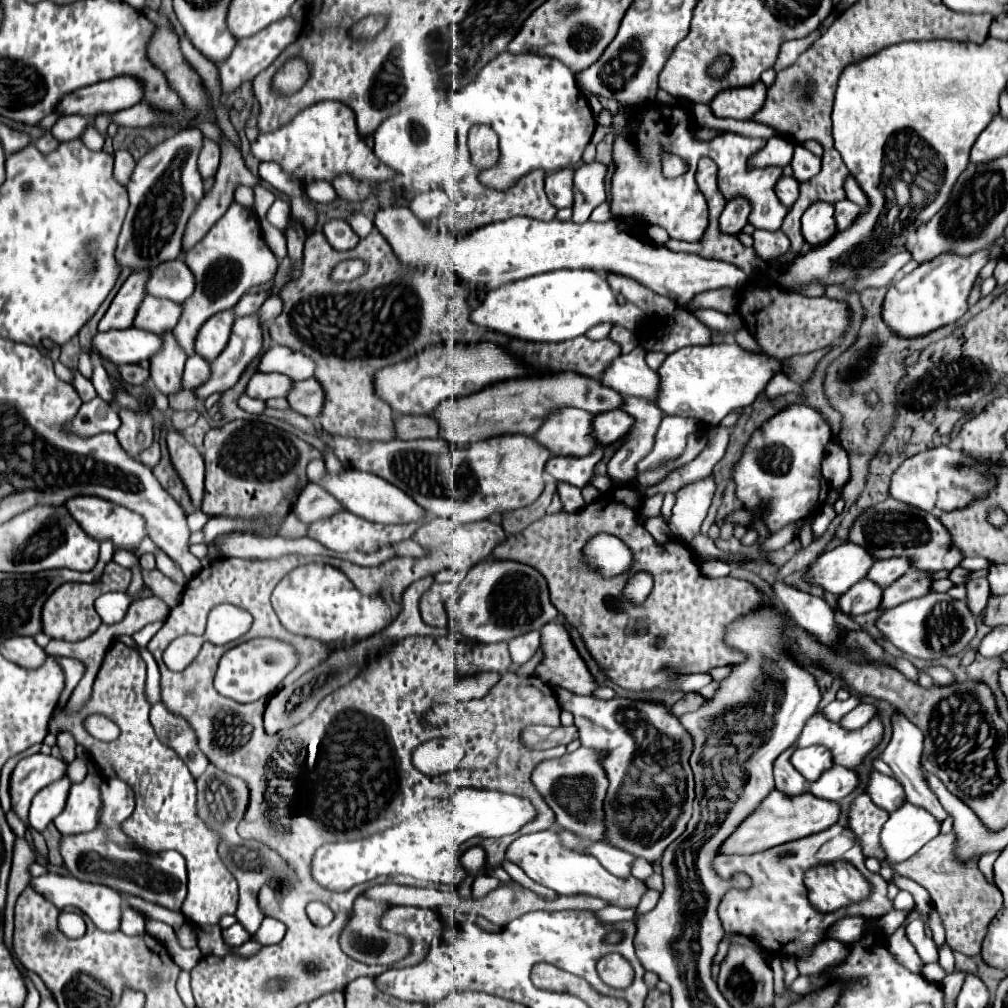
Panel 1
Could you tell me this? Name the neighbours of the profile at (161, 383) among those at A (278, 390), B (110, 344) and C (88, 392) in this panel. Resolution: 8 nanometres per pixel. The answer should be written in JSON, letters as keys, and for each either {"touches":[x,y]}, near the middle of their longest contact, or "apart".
{"A":"apart","B":{"touches":[158,349]},"C":"apart"}

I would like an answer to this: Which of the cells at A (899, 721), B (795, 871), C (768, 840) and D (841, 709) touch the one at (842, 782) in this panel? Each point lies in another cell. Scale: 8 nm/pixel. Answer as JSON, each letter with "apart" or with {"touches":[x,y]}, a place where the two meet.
{"A":"apart","B":"apart","C":{"touches":[821,798]},"D":"apart"}

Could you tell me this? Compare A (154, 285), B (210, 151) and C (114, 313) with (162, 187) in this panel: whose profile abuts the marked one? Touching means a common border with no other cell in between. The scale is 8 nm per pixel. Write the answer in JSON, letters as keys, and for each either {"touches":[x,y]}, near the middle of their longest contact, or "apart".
{"A":{"touches":[164,261]},"B":{"touches":[197,160]},"C":{"touches":[141,269]}}

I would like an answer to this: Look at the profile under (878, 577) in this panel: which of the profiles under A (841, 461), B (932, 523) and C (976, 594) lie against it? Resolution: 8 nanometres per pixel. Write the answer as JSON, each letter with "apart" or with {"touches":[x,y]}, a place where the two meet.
{"A":"apart","B":{"touches":[896,557]},"C":"apart"}

